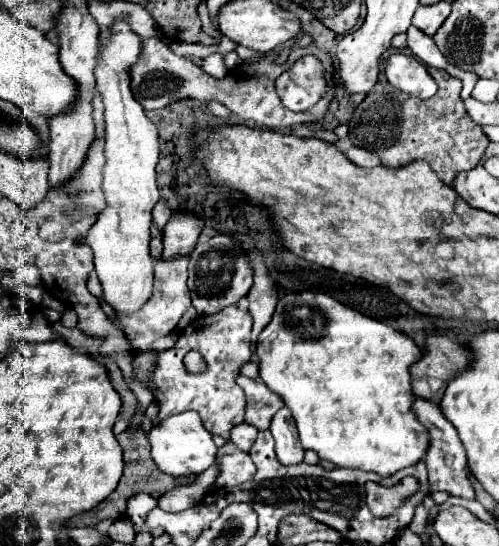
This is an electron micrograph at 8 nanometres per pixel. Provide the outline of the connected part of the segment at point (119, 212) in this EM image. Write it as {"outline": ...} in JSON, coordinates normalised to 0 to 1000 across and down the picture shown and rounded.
{"outline":[[[253,40],[224,44],[224,73],[208,84],[192,121],[192,161],[208,179],[212,216],[212,304],[208,355],[212,381],[176,425],[176,451],[188,458],[192,502],[204,516],[204,546],[232,575],[277,571],[305,538],[309,476],[297,458],[305,381],[317,370],[313,297],[317,297],[317,238],[293,216],[289,198],[261,168],[257,125],[281,99],[281,66]]]}

